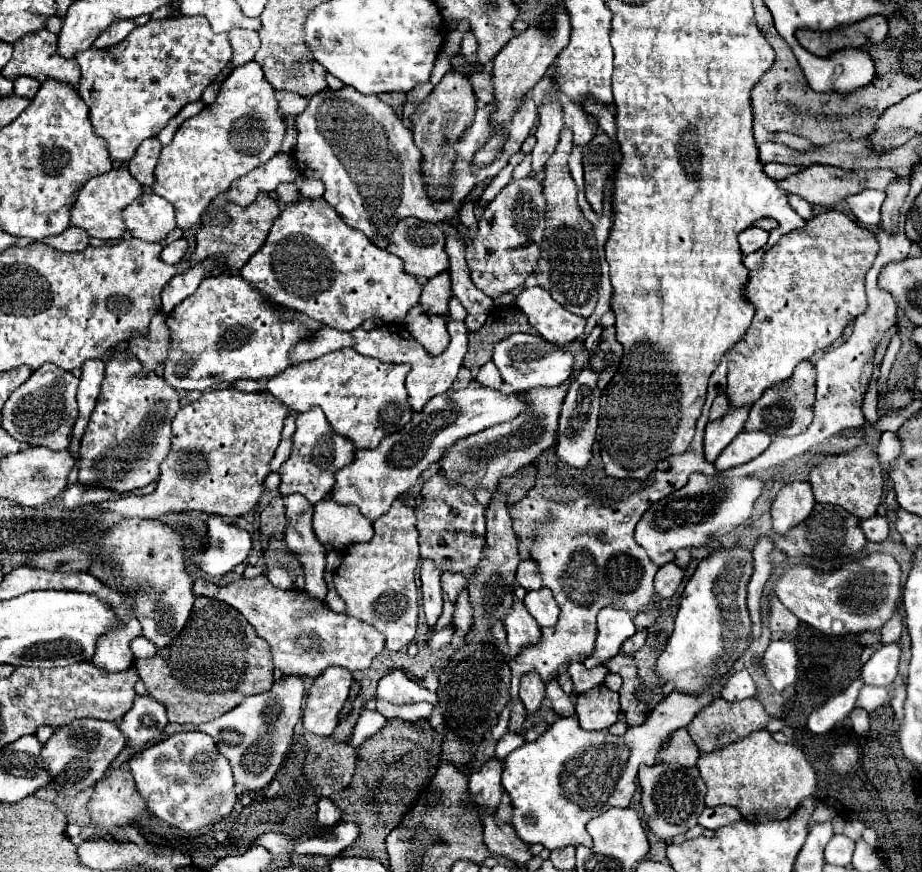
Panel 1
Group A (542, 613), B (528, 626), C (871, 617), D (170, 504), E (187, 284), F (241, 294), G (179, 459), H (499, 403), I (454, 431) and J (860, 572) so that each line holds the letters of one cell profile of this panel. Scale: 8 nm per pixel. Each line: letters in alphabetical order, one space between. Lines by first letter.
A
B
C J
D G
E
F
H I

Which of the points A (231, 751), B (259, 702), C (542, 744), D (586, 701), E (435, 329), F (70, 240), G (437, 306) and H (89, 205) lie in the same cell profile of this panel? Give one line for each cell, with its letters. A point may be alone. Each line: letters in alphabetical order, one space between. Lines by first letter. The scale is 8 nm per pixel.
A B
C
D
E
F
G
H

